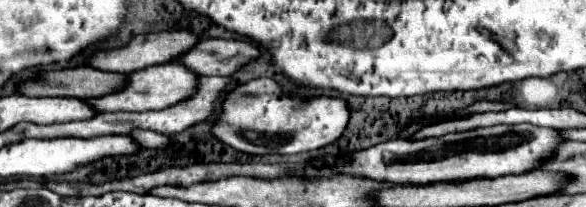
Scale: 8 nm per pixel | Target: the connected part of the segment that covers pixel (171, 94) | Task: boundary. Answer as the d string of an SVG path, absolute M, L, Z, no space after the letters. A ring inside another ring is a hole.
M175 63L165 65L153 65L139 71L133 71L127 75L123 89L113 91L103 97L91 97L89 107L95 111L149 111L149 109L165 109L173 103L179 103L181 99L187 99L195 93L197 75L189 73L185 67Z

